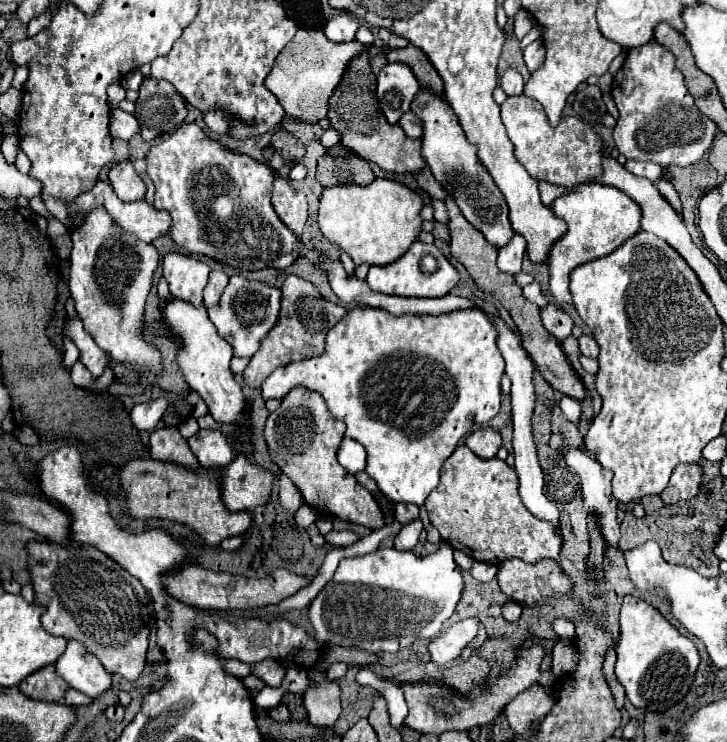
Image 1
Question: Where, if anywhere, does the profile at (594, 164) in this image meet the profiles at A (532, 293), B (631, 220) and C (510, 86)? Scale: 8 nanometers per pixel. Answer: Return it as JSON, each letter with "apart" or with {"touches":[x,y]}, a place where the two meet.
{"A":"apart","B":{"touches":[582,184]},"C":{"touches":[515,95]}}

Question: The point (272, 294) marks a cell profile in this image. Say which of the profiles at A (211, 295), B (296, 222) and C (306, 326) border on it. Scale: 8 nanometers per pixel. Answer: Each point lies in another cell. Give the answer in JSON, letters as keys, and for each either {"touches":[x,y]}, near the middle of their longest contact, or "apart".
{"A":{"touches":[220,295]},"B":"apart","C":{"touches":[272,325]}}

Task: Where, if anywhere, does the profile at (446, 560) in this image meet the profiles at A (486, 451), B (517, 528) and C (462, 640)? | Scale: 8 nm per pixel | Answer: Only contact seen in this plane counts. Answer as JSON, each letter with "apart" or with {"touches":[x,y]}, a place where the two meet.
{"A":"apart","B":{"touches":[448,544]},"C":{"touches":[437,635]}}

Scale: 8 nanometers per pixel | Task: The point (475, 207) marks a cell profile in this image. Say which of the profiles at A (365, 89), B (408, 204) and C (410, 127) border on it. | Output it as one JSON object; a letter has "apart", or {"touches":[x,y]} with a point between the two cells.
{"A":{"touches":[421,152]},"B":"apart","C":{"touches":[420,122]}}

